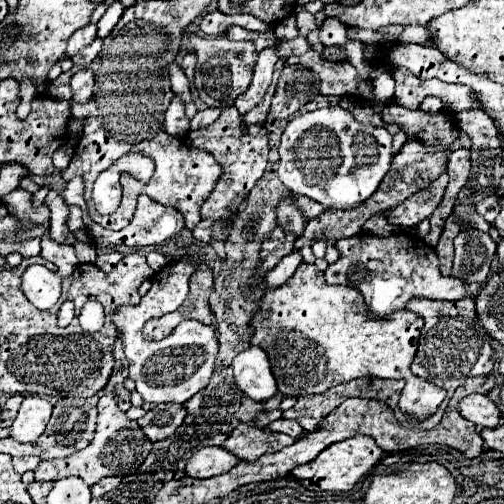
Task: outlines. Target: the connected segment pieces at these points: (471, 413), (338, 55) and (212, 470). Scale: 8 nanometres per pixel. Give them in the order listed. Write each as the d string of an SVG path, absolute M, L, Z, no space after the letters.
M467 395L457 411L463 419L471 421L477 427L497 427L499 425L499 407L487 395Z
M325 47L321 57L327 59L327 61L345 61L347 59L347 55L345 55L345 51L341 47Z
M203 447L193 453L193 457L187 461L185 471L189 477L207 479L231 471L237 463L239 459L223 447Z

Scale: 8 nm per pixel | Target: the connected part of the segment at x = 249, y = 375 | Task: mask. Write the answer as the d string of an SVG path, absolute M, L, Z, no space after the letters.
M249 347L233 359L233 375L237 387L253 401L267 401L277 393L277 383L271 373L267 353L259 347Z

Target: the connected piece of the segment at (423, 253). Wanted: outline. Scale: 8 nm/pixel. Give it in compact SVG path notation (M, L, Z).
M359 233L351 239L339 239L337 249L341 251L341 257L327 267L327 283L359 289L369 311L377 313L377 317L387 317L393 311L403 309L413 297L457 301L467 295L461 279L441 275L435 249L411 233L397 233L389 237Z

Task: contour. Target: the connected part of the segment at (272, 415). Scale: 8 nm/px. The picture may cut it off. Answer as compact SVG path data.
M273 409L273 411L259 411L255 417L255 425L259 427L267 427L269 423L273 423L275 419L281 419L281 409Z

